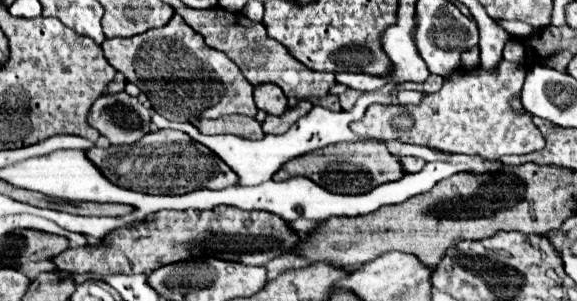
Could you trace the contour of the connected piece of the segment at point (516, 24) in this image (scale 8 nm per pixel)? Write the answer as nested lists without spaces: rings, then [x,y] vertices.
[[[501,20],[500,26],[505,28],[511,36],[519,36],[519,38],[525,38],[527,34],[531,34],[531,32],[533,32],[533,28],[531,28],[529,24],[523,24],[523,22],[518,20]]]

